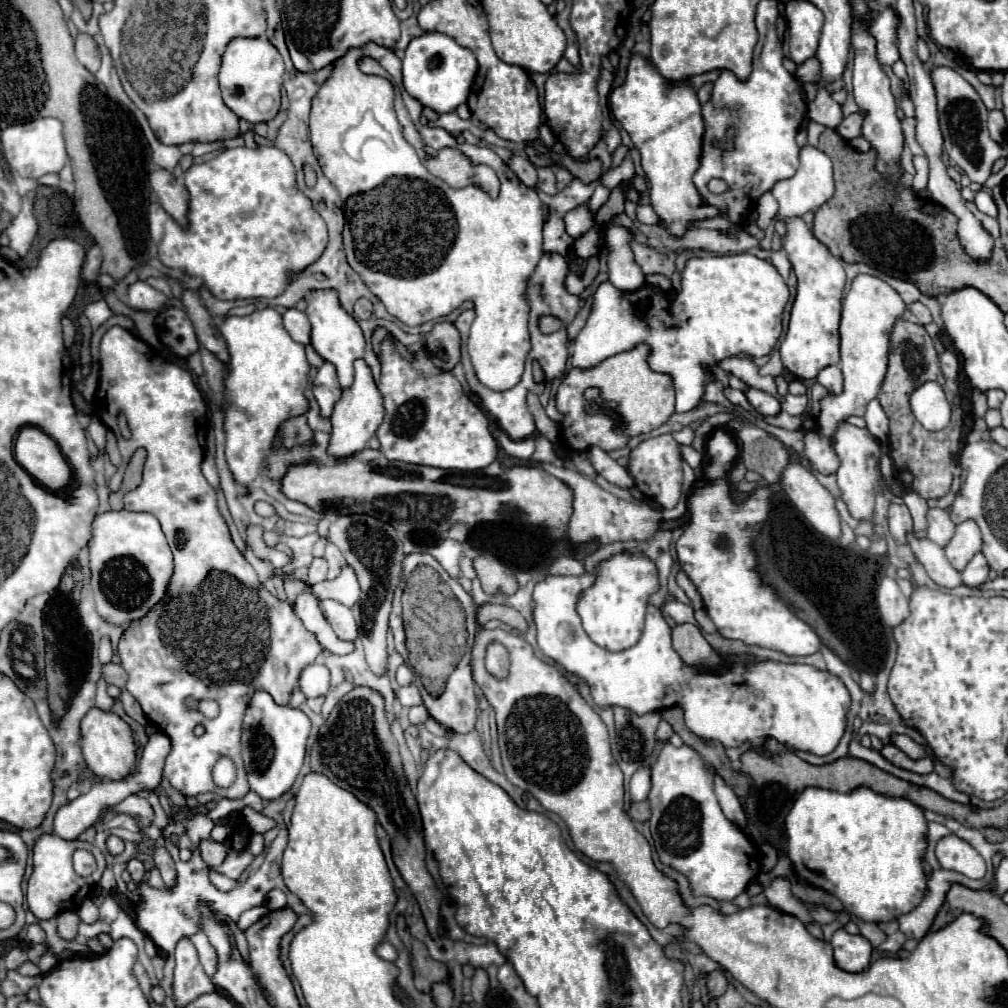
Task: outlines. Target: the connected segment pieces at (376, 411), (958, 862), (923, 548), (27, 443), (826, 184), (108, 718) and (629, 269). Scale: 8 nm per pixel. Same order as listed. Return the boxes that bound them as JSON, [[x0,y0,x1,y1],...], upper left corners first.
[[328,359,384,457],[936,835,986,879],[908,537,962,589],[14,427,70,491],[770,145,834,217],[82,707,138,781],[604,225,644,291]]

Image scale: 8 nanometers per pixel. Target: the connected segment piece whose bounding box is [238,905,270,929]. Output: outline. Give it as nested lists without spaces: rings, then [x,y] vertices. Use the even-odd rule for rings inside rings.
[[[258,905],[258,907],[252,907],[250,911],[246,911],[246,913],[242,913],[242,917],[238,919],[238,927],[240,929],[248,929],[252,923],[256,923],[262,915],[266,915],[270,909],[266,907],[266,905]]]

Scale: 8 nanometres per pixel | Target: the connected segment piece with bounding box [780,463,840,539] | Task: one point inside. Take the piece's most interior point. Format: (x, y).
(814, 502)

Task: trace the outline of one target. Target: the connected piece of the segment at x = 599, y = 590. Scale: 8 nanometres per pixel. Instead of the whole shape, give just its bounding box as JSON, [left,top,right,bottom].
[576,555,656,651]

